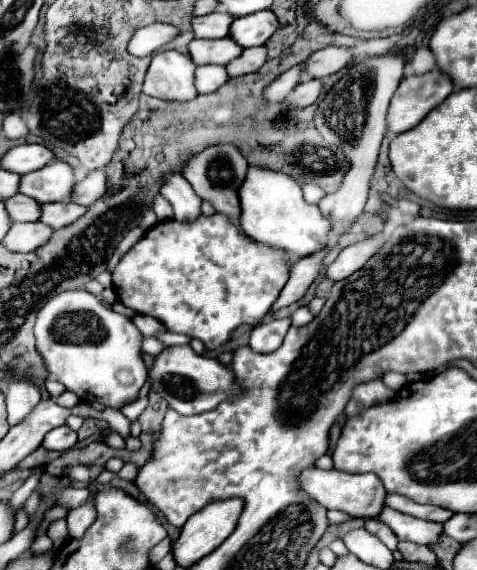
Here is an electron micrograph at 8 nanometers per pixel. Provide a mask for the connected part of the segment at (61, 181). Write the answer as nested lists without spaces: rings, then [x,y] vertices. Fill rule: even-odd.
[[[53,160],[53,164],[21,176],[21,188],[27,188],[27,194],[31,194],[33,200],[41,200],[41,204],[65,200],[73,184],[73,170],[61,160]]]

